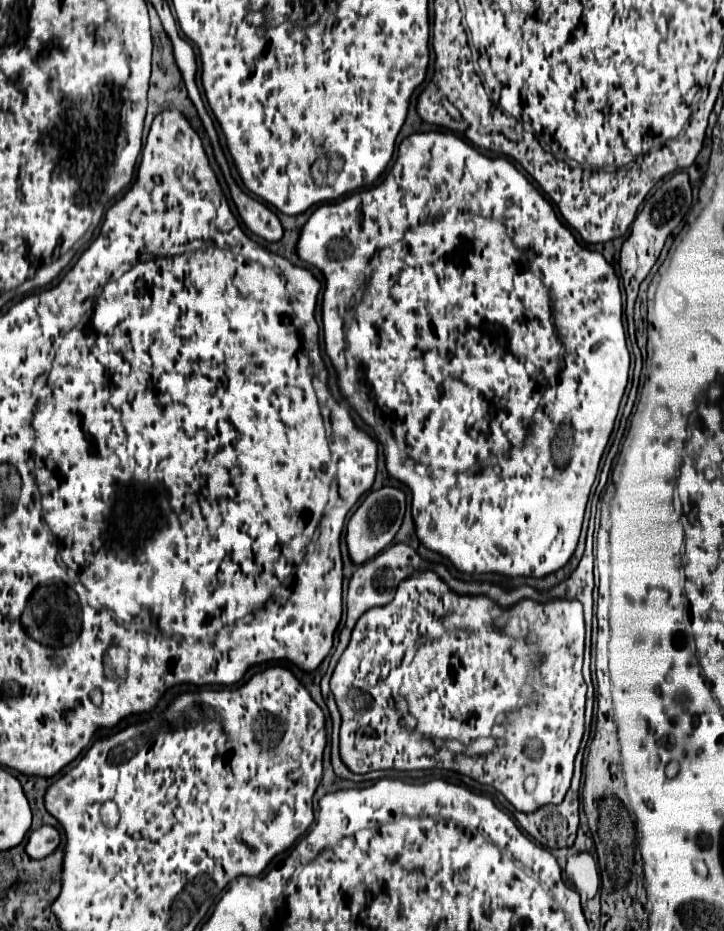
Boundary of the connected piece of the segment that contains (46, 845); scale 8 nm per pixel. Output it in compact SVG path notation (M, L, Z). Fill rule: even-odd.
M40 826L38 830L30 832L28 842L24 846L24 852L30 858L46 858L52 850L56 850L56 846L60 844L60 834L56 828L52 826Z

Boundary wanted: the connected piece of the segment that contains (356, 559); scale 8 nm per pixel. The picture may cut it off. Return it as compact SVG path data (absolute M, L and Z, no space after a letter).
M386 486L380 490L368 492L364 502L358 506L358 510L352 514L346 526L346 546L348 546L348 556L352 564L360 566L368 560L372 560L376 554L380 554L396 536L400 530L402 518L406 512L406 496L402 490Z

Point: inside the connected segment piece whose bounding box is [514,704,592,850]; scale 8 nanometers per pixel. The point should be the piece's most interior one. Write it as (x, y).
(553, 826)

